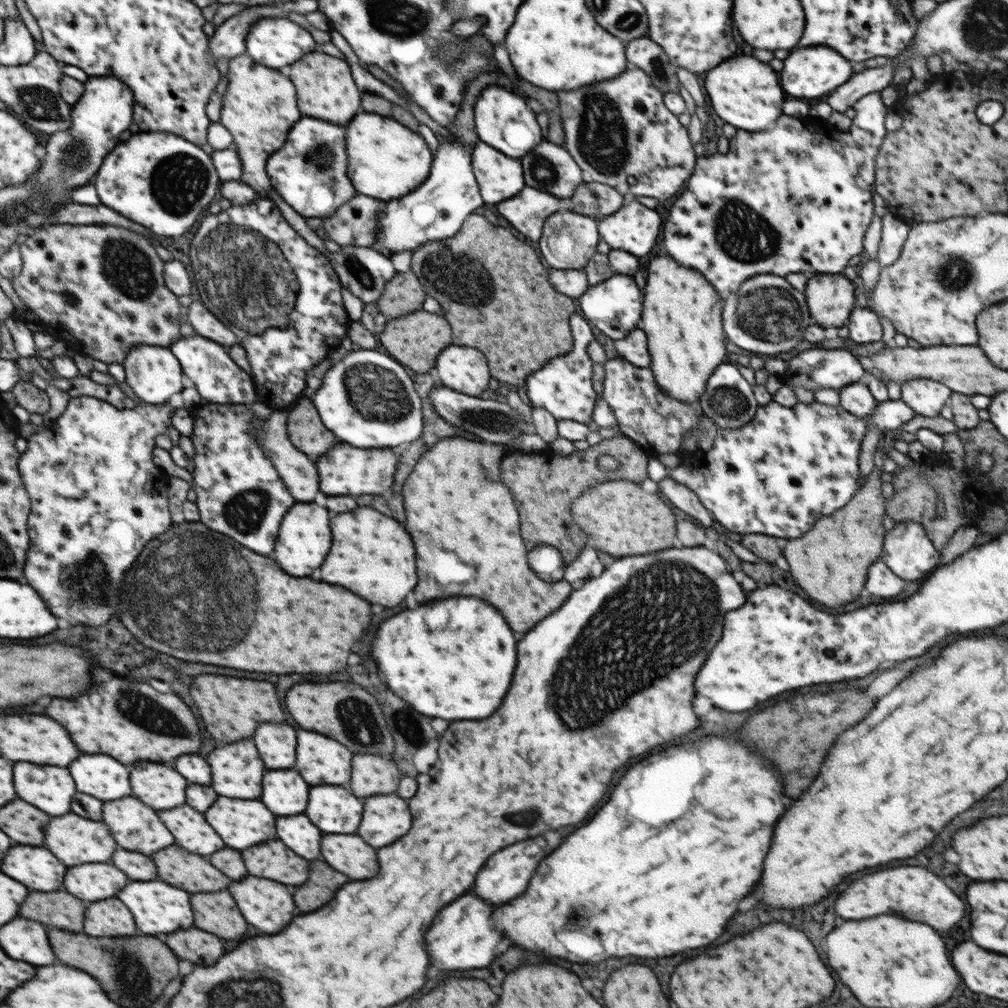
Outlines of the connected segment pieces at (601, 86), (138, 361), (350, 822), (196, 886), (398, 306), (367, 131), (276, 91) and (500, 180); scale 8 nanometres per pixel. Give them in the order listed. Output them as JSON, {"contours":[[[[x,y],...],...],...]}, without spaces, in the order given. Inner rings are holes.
{"contours":[[[[630,65],[612,79],[594,82],[570,92],[558,92],[558,113],[566,132],[566,150],[594,182],[615,188],[623,195],[630,192],[636,197],[651,196],[656,200],[668,200],[680,194],[695,170],[697,157],[688,138],[687,127],[678,121],[678,115],[664,105],[662,97],[660,89],[652,85],[650,77],[640,68]]],[[[135,345],[122,363],[125,368],[128,386],[144,403],[151,405],[162,404],[172,394],[182,390],[182,370],[180,370],[178,360],[174,358],[174,354],[168,348],[160,345]]],[[[336,784],[310,788],[310,800],[304,812],[312,824],[328,834],[354,834],[362,818],[362,800]]],[[[176,844],[156,852],[152,860],[160,864],[160,880],[168,880],[176,888],[188,888],[188,892],[216,892],[230,884],[230,878],[218,872],[208,860]]],[[[411,269],[397,272],[386,284],[382,296],[377,300],[380,313],[402,316],[422,308],[426,292]]],[[[358,112],[346,127],[348,177],[358,194],[397,200],[424,183],[432,171],[433,152],[424,137],[391,116]]],[[[244,53],[229,60],[228,86],[222,95],[219,123],[232,134],[233,145],[243,165],[240,182],[251,185],[262,198],[272,183],[266,173],[268,158],[282,148],[288,130],[296,120],[300,120],[300,110],[296,108],[296,90],[288,76],[278,70],[256,64],[252,56]]],[[[481,141],[473,146],[471,154],[472,169],[485,205],[498,205],[526,186],[518,160]]]]}

